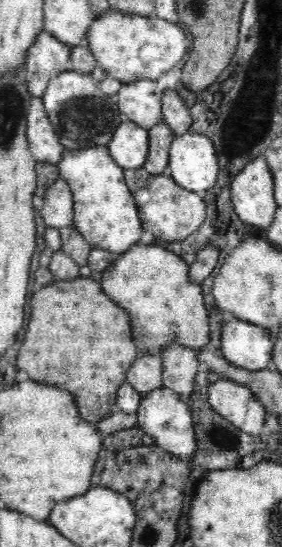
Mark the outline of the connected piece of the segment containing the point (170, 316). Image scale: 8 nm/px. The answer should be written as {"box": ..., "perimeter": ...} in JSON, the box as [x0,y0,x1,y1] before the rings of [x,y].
{"box":[100,244,210,355],"perimeter":[[[133,244],[125,253],[118,256],[110,265],[101,272],[100,285],[108,298],[120,305],[129,316],[132,338],[136,340],[139,354],[160,355],[166,345],[180,344],[190,347],[196,352],[209,343],[210,321],[200,284],[192,282],[189,275],[190,265],[181,256],[174,254],[169,248],[155,244]]]}

